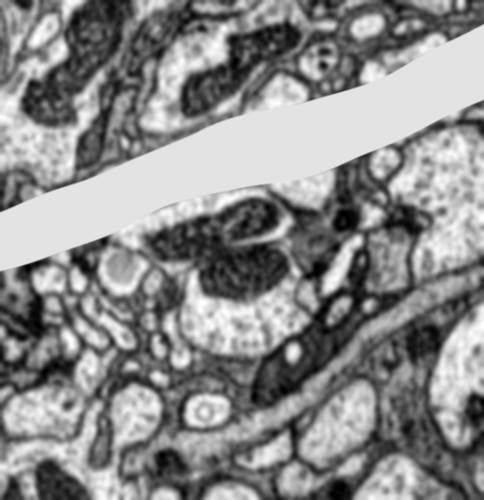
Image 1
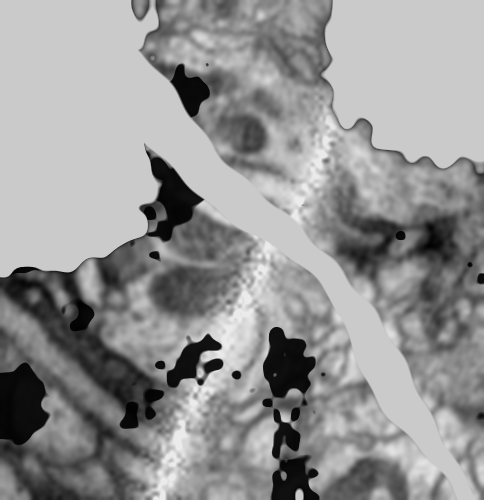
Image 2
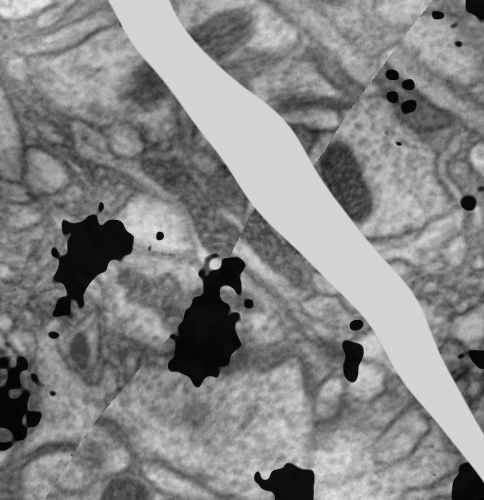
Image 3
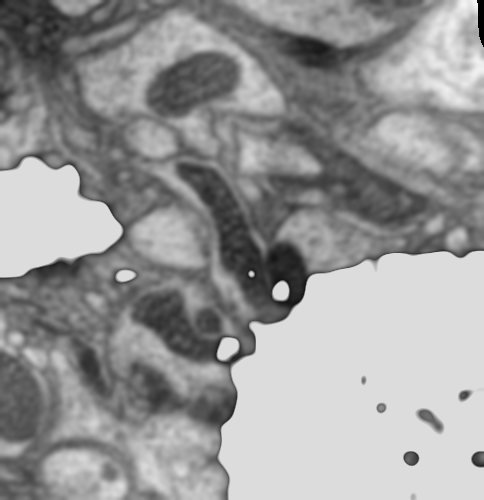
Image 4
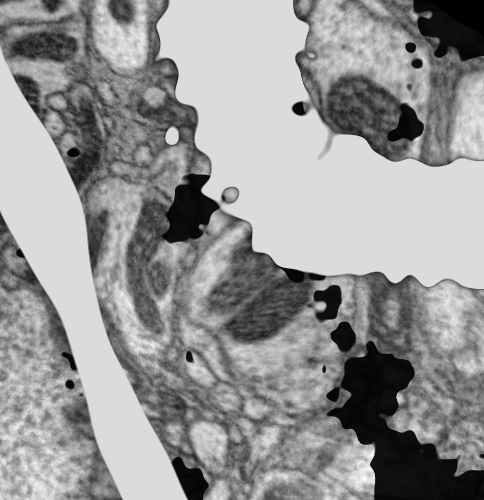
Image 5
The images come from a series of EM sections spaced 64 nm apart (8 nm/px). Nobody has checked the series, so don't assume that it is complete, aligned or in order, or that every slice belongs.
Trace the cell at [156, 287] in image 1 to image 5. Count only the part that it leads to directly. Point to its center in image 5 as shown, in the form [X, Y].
[226, 398]

